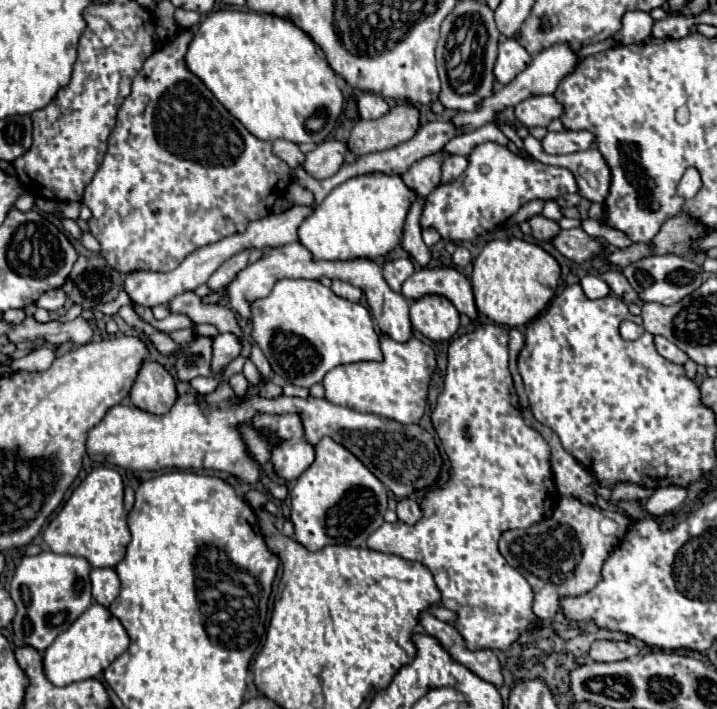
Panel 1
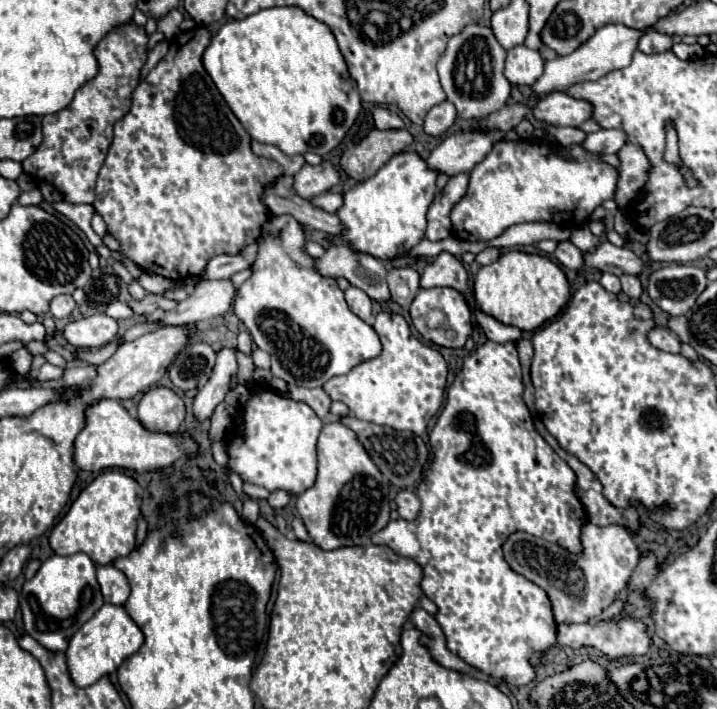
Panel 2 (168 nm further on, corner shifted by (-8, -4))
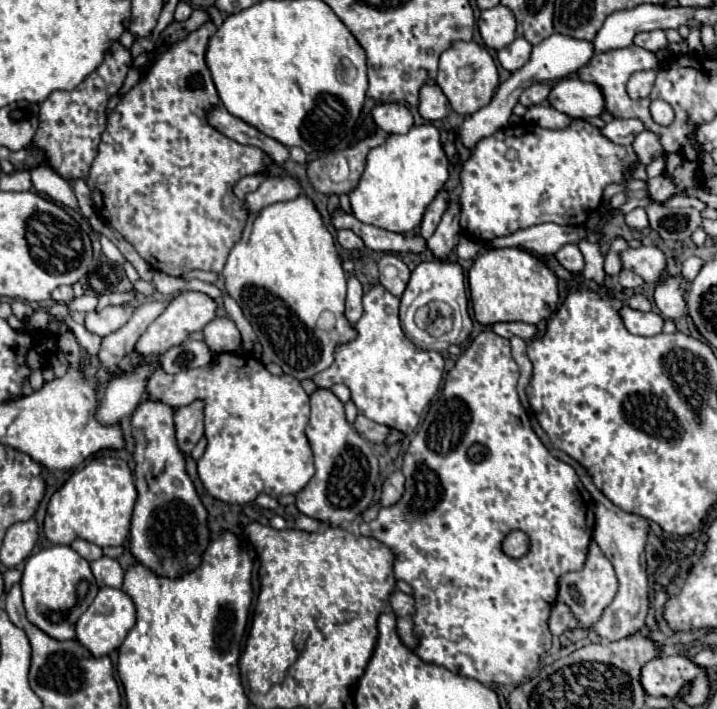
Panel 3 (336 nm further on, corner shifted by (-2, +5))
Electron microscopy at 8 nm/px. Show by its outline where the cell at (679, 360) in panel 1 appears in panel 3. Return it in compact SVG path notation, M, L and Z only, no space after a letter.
M628 306L620 310L626 328L636 336L656 336L664 330L664 318L656 312L638 312Z

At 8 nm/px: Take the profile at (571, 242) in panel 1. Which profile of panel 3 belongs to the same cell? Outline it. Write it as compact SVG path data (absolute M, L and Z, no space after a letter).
M628 248L626 252L620 252L622 268L636 272L642 276L646 282L658 282L660 274L666 268L666 258L664 252L658 248Z

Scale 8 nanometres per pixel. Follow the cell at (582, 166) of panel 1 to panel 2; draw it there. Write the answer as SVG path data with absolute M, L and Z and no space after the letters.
M626 143L618 155L622 161L622 167L618 169L620 181L618 181L618 191L616 191L616 203L618 207L626 207L648 181L650 161L644 155L644 151L632 143Z

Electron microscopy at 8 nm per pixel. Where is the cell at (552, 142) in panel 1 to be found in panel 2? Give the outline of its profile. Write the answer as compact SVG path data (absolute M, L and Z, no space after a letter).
M600 129L598 133L588 133L582 145L592 153L618 153L626 141L628 137L622 129Z

